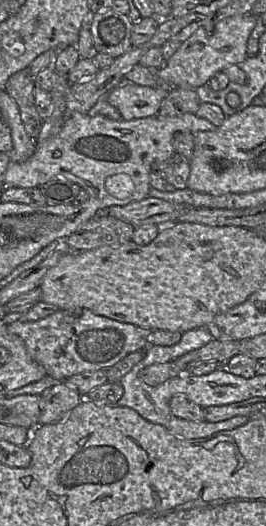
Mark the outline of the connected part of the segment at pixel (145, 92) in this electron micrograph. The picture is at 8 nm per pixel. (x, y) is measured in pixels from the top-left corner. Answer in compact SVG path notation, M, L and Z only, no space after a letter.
M124 80L107 93L107 100L120 112L122 120L130 121L158 114L168 93L168 90Z

